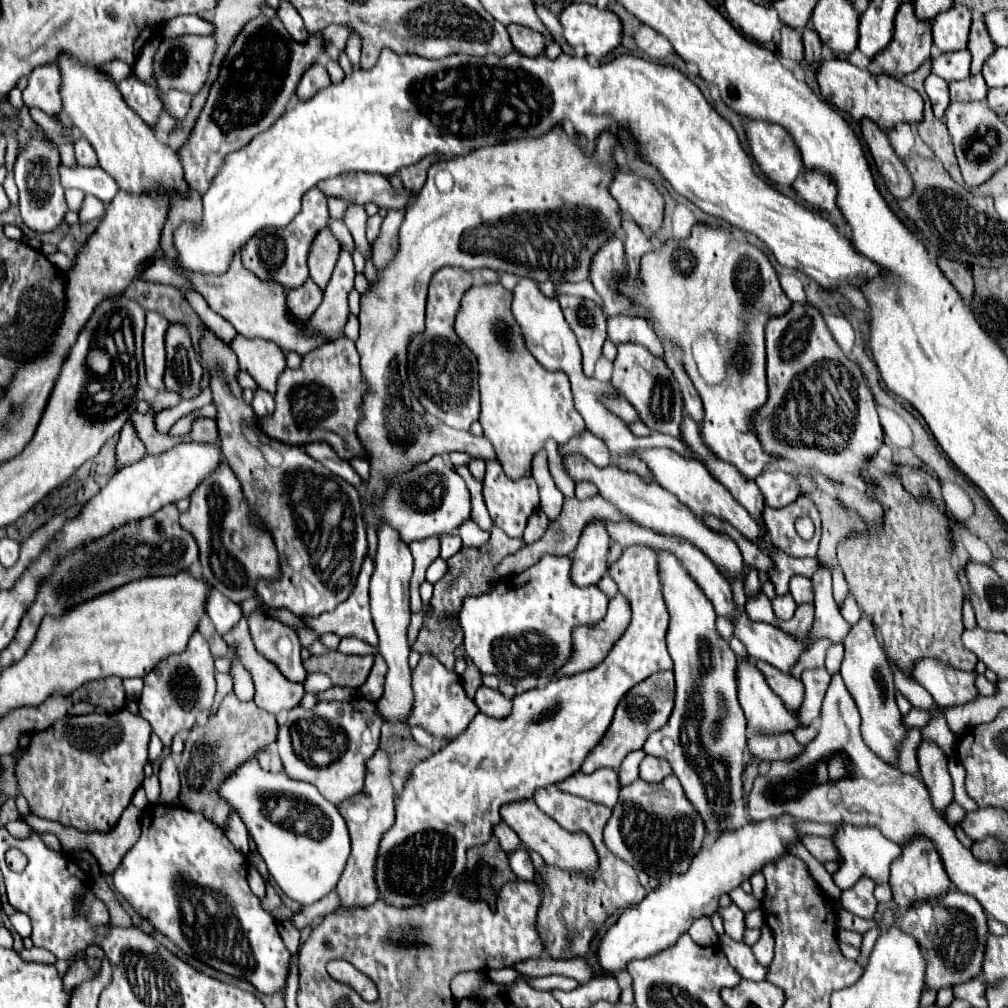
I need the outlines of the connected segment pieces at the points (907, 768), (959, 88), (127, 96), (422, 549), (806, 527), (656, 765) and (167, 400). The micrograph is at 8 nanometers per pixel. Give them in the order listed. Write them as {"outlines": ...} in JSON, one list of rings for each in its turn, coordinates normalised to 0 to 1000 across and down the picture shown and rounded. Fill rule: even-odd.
{"outlines":[[[[903,723],[899,735],[891,739],[891,762],[896,767],[907,769],[911,767],[911,755],[909,755],[909,741],[913,739],[913,723]]],[[[964,74],[956,80],[942,82],[944,100],[974,100],[980,94],[980,84],[974,74]]],[[[127,76],[127,78],[117,82],[117,88],[119,88],[125,104],[129,108],[133,108],[145,122],[155,124],[155,120],[157,120],[157,116],[163,108],[163,102],[159,100],[159,94],[151,86],[143,86],[145,92],[141,92],[141,90],[135,92],[135,90],[131,90],[131,80],[139,80],[139,78],[137,76]]],[[[425,533],[421,537],[409,537],[407,547],[411,551],[411,572],[408,572],[407,575],[407,602],[409,608],[415,608],[419,604],[419,594],[417,594],[415,584],[421,576],[421,568],[423,568],[425,561],[437,549],[437,535]]],[[[802,513],[791,515],[789,519],[789,524],[794,533],[796,533],[796,535],[798,536],[805,535],[809,528],[808,520]]],[[[641,749],[639,755],[635,757],[635,771],[639,775],[655,777],[663,769],[667,769],[667,761],[663,759],[663,755],[655,755],[655,751],[643,751]]],[[[158,388],[153,397],[148,399],[149,405],[157,410],[163,406],[170,405],[180,398],[180,393],[171,388]]]]}

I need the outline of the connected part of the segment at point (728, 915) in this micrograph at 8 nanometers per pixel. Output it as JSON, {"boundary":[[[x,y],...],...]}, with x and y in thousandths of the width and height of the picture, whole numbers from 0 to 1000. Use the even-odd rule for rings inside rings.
{"boundary":[[[724,898],[720,902],[712,902],[714,908],[718,910],[718,922],[720,926],[728,932],[728,934],[736,934],[738,932],[738,924],[740,924],[740,916],[738,916],[738,904],[732,898]]]}

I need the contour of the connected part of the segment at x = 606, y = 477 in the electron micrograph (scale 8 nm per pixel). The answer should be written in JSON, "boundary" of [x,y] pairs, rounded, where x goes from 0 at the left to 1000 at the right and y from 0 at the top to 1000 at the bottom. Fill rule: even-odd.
{"boundary":[[[573,449],[558,451],[558,461],[562,463],[562,469],[571,479],[573,477],[589,479],[593,483],[595,491],[603,499],[607,499],[615,509],[619,509],[619,513],[623,513],[625,517],[631,517],[633,521],[651,525],[653,529],[659,529],[665,533],[685,537],[688,543],[696,545],[696,549],[700,553],[704,553],[704,557],[728,576],[732,576],[738,570],[740,559],[736,555],[736,549],[734,549],[730,537],[726,533],[722,533],[720,529],[706,527],[694,513],[690,513],[690,509],[687,509],[683,505],[683,501],[675,501],[675,497],[671,497],[671,493],[667,493],[667,489],[663,489],[663,485],[655,485],[655,481],[651,481],[651,479],[639,479],[631,469],[617,467],[609,460],[604,460],[599,464],[591,463],[591,461],[587,461],[587,457],[583,457],[581,453],[575,453]]]}

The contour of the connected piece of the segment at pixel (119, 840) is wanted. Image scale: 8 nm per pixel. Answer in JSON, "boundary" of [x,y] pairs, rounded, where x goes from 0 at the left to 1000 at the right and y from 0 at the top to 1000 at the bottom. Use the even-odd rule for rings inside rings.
{"boundary":[[[129,797],[129,799],[123,803],[123,807],[121,807],[119,814],[115,816],[115,822],[111,822],[111,826],[77,826],[77,822],[67,822],[65,818],[56,818],[56,814],[44,814],[44,813],[40,813],[40,811],[36,811],[36,809],[28,809],[28,811],[24,811],[24,813],[26,813],[26,816],[28,816],[34,824],[38,824],[38,826],[42,826],[42,824],[54,826],[54,828],[60,832],[60,836],[62,836],[62,840],[63,840],[65,846],[73,846],[73,844],[79,844],[79,842],[87,842],[87,844],[97,852],[97,856],[99,856],[99,860],[101,860],[101,866],[113,866],[113,862],[115,862],[115,860],[119,858],[119,854],[121,854],[121,848],[123,848],[123,846],[135,836],[135,832],[139,830],[139,807],[141,807],[141,805]]]}

